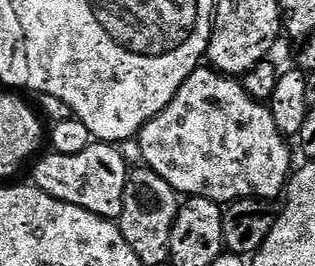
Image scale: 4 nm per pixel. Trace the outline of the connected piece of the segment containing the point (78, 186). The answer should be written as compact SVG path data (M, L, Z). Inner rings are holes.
M95 141L91 146L81 149L81 153L47 153L35 167L34 186L69 205L77 205L89 213L100 215L102 219L118 220L121 205L125 201L125 185L129 174L127 159L119 151L122 150L118 146Z

